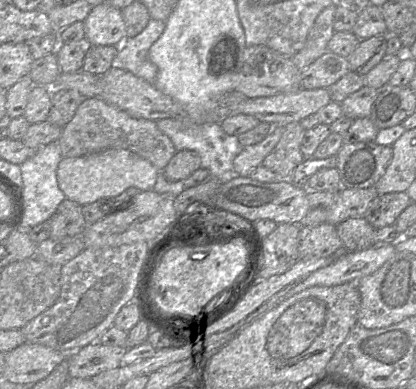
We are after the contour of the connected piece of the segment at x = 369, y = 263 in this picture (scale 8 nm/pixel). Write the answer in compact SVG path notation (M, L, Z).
M379 244L360 251L342 251L326 267L311 273L305 280L275 294L267 311L293 295L313 286L336 286L373 274L395 253L395 244Z

